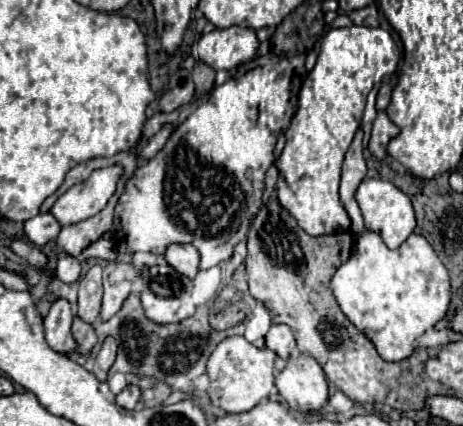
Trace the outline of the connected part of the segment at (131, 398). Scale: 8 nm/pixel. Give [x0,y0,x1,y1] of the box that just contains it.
[116,386,140,410]

